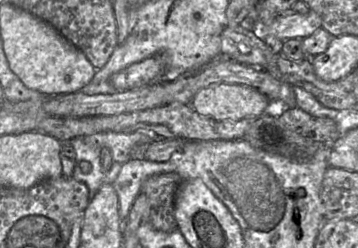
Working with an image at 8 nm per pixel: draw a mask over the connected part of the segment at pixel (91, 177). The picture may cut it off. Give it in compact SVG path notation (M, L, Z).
M81 137L73 138L72 145L76 151L76 157L71 177L87 185L91 200L103 184L113 184L116 181L123 164L113 161L110 169L104 170L101 149L98 146L85 142Z

